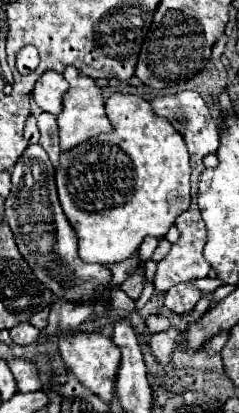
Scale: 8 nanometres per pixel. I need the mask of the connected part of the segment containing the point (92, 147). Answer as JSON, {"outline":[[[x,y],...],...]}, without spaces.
{"outline":[[[114,93],[112,97],[108,97],[108,119],[114,127],[114,133],[100,135],[96,139],[86,141],[84,145],[76,145],[70,151],[62,151],[60,163],[56,167],[56,187],[60,205],[78,235],[80,259],[86,263],[104,265],[132,257],[132,253],[136,253],[136,249],[148,235],[164,237],[174,225],[176,217],[190,209],[192,199],[186,143],[168,121],[154,115],[148,101],[138,95]]]}

